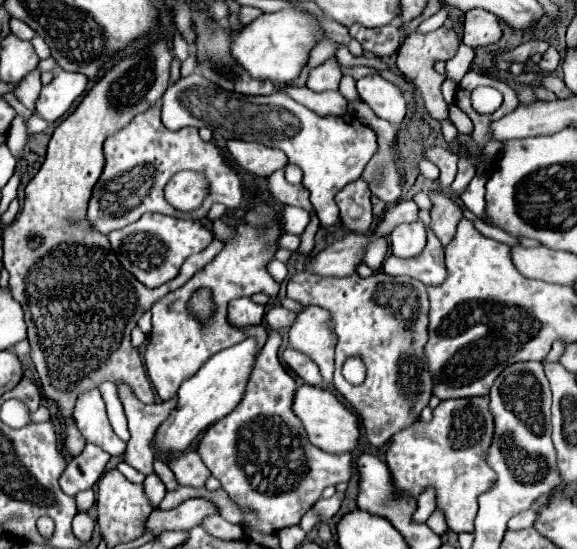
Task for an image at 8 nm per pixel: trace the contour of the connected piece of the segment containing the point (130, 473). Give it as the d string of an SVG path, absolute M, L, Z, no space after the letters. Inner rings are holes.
M120 462L120 464L118 464L118 470L120 470L130 482L144 482L144 478L146 478L142 472L138 472L136 468L132 468L132 466L126 464L126 462Z

